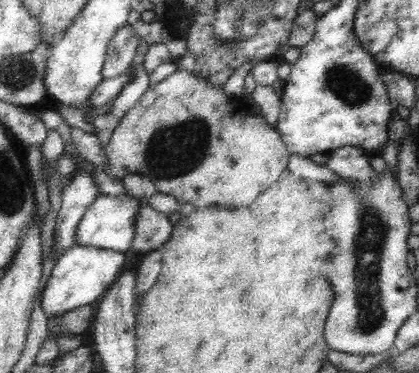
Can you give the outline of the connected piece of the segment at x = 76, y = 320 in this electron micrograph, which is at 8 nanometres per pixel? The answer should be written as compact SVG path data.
M93 304L82 306L73 311L62 314L62 317L48 318L47 332L50 337L54 335L74 336L82 334L85 329L92 325L92 318L96 317L98 308Z

